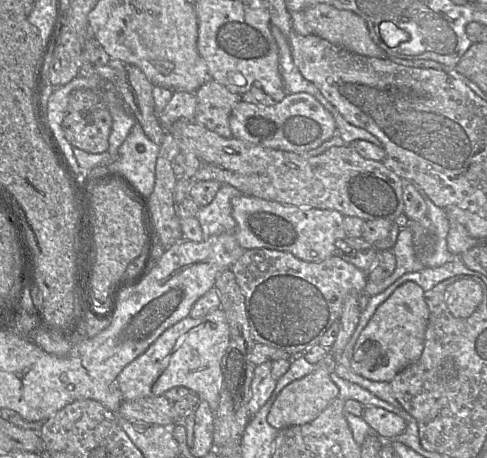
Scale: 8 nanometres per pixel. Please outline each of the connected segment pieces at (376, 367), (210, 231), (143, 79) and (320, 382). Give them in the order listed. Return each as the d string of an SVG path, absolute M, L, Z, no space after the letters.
M405 282L397 287L360 333L350 361L353 372L368 380L391 382L399 372L420 358L428 319L424 290L414 282Z
M222 184L212 202L200 207L197 218L205 239L225 232L235 234L236 221L232 215L232 199L242 195L232 185Z
M113 58L109 59L108 65L117 72L113 83L115 91L135 117L136 123L141 125L145 135L160 146L166 130L155 111L152 95L154 85L135 65Z
M321 365L313 373L285 386L276 397L268 413L268 423L277 430L282 430L313 421L339 395L338 387L330 378L332 372L332 367L329 365Z

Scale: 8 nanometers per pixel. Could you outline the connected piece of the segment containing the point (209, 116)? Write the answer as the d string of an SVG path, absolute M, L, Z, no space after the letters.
M213 79L200 86L195 94L194 120L223 138L233 137L229 117L233 107L242 100L241 95L230 92Z

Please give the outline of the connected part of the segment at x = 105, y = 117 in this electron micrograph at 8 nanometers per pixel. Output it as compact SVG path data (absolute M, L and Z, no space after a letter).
M89 89L71 92L62 129L73 147L93 154L106 152L111 126L108 106L99 95Z

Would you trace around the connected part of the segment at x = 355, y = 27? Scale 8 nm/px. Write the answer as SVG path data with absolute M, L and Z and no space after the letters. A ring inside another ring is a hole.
M319 3L303 14L311 34L359 55L387 58L387 53L372 40L363 18L354 12Z

